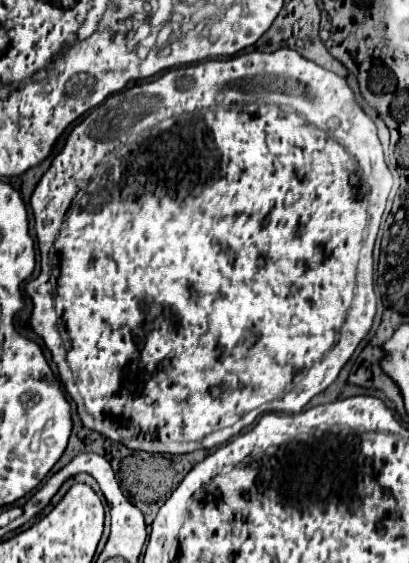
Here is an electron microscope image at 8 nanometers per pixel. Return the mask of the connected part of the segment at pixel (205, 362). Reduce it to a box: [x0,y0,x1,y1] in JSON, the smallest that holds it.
[24,47,390,453]

